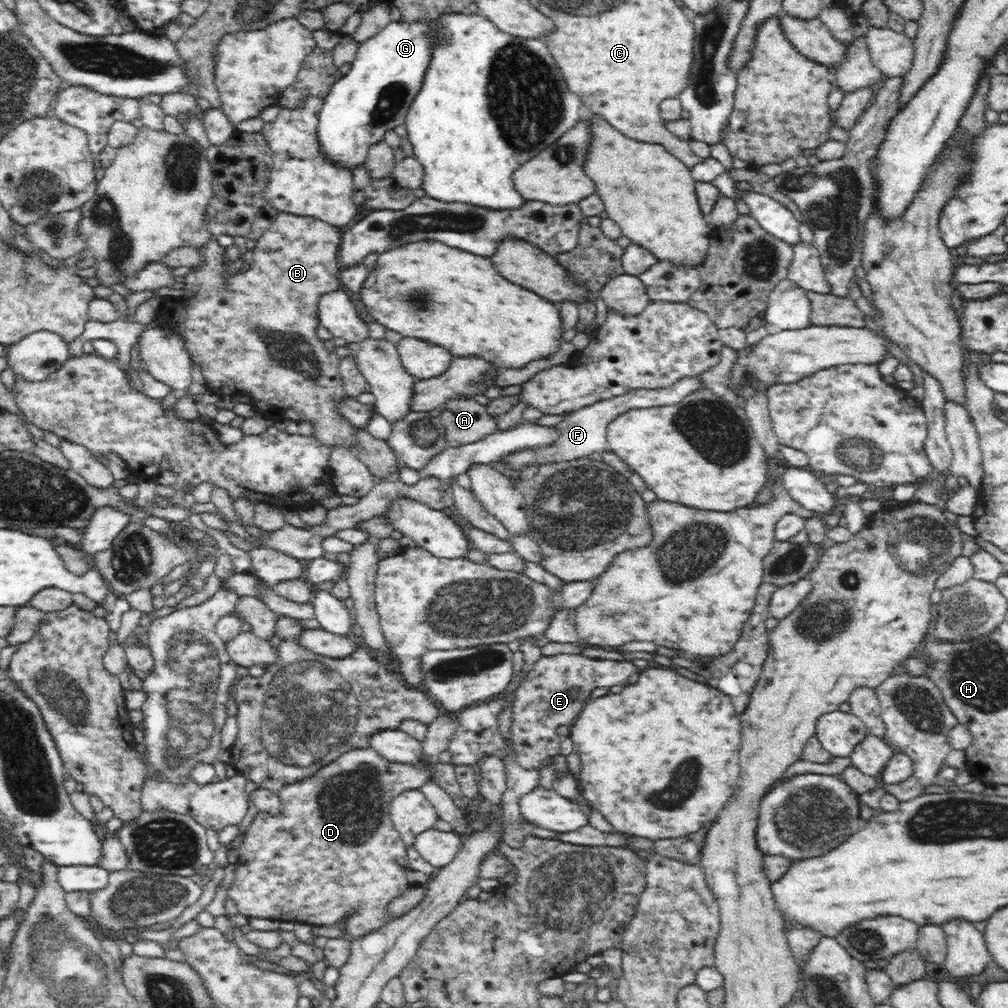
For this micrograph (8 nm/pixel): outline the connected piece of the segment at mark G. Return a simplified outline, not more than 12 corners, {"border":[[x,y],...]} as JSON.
{"border":[[430,22],[359,43],[322,97],[319,155],[365,167],[406,123]]}

